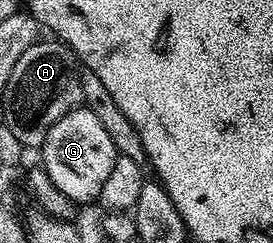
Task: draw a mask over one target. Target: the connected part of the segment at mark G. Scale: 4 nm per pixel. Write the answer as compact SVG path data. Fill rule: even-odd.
M79 105L74 110L64 113L56 125L52 125L41 145L41 166L52 177L52 185L64 193L75 205L94 203L100 189L104 189L104 181L108 177L112 165L119 155L116 145L112 145L112 137L100 125L100 117L89 111L86 106Z

